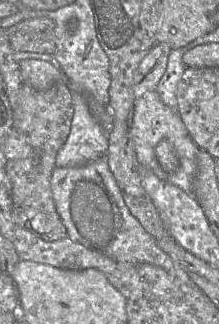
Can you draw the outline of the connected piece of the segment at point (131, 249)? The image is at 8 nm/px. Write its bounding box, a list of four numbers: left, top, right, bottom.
[50,156,190,282]

